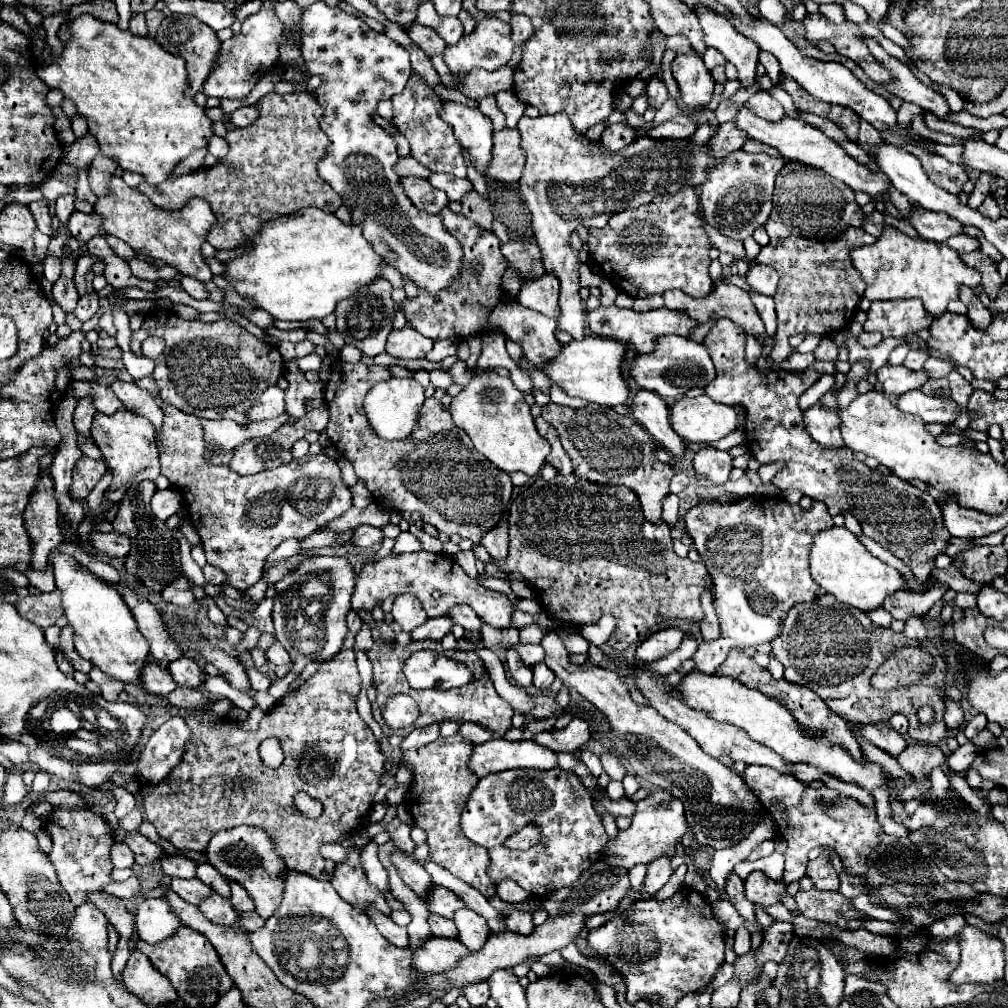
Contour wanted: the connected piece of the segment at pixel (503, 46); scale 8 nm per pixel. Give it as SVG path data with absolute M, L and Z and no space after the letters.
M486 17L486 19L478 21L478 25L472 33L464 35L454 47L446 47L446 51L442 53L444 62L452 73L468 73L472 67L482 67L486 71L494 71L508 63L512 49L514 49L514 43L510 39L510 25L498 17Z

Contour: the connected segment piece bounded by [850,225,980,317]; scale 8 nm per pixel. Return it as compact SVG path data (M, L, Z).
M886 225L882 229L882 235L876 239L876 243L852 249L850 259L866 283L866 299L886 301L918 297L924 301L926 311L934 317L940 317L946 311L948 301L958 297L960 285L980 285L980 273L972 271L954 249L936 241L926 241L922 237L914 239L892 225Z

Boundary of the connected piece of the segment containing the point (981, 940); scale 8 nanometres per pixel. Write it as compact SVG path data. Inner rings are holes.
M974 925L960 931L962 959L950 975L956 985L962 983L994 983L1004 977L1004 943Z

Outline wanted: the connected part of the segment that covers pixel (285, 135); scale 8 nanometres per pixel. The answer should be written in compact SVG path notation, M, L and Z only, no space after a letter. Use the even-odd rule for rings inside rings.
M268 93L254 107L258 109L258 119L244 129L232 129L228 133L230 151L214 167L202 167L194 173L180 175L174 181L172 179L164 181L158 187L148 185L148 183L142 187L142 191L146 191L146 195L160 207L166 207L166 197L202 197L202 199L206 199L216 215L216 223L212 225L212 229L208 233L208 243L216 249L238 247L242 239L248 239L248 235L252 235L252 231L260 229L260 223L268 221L268 219L276 219L276 215L292 213L292 211L298 211L304 207L320 207L322 211L334 213L342 205L340 197L332 191L332 187L328 187L328 183L324 183L320 179L320 175L316 171L316 163L320 161L320 155L324 155L328 137L320 129L320 123L318 123L320 107L316 107L316 103L312 103L312 97L294 95L294 93L288 93L288 95Z

